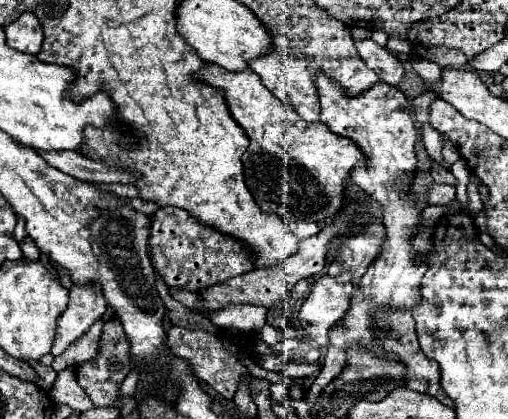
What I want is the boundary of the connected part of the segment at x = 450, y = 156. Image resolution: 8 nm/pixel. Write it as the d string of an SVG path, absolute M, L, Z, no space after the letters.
M442 135L442 143L444 143L444 147L442 147L442 157L444 157L444 161L446 161L446 169L450 169L450 165L460 159L458 147L454 147L452 141L448 141L446 135Z

